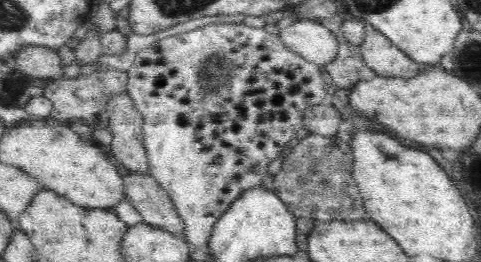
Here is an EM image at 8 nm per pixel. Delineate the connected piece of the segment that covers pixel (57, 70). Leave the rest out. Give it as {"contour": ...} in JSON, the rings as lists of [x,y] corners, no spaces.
{"contour":[[[27,45],[17,55],[16,63],[19,65],[21,72],[26,74],[30,80],[37,78],[51,82],[64,77],[61,57],[56,50],[49,47]]]}

